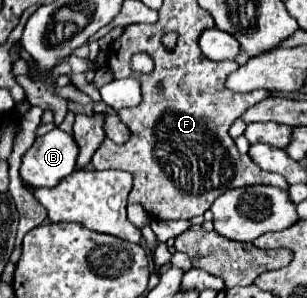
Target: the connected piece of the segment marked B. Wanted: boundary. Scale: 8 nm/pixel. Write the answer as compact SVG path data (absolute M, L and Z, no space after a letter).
M55 128L37 136L33 146L25 152L21 164L21 178L33 188L51 188L75 170L79 144L73 134Z

